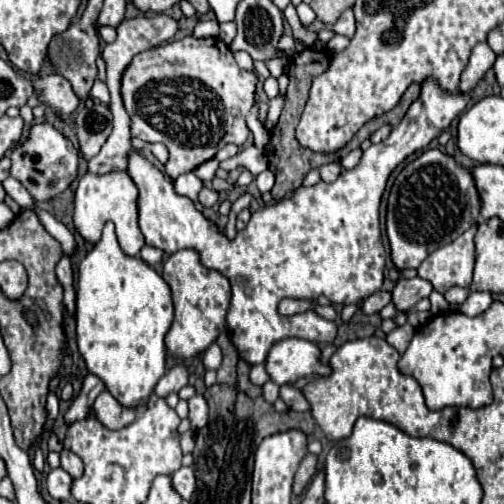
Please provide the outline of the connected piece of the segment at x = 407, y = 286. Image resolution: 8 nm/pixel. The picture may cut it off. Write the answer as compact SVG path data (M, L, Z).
M420 277L414 279L400 279L392 289L392 303L398 311L410 311L420 299L432 293L432 285Z

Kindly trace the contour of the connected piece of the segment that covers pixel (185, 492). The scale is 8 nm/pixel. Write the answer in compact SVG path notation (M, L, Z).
M180 467L176 473L172 473L172 485L182 495L182 499L190 499L196 489L196 475L192 467Z

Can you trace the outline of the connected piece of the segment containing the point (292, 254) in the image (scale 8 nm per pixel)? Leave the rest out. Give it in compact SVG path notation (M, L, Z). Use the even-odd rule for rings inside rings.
M426 79L422 83L422 93L410 105L406 117L392 129L388 139L384 139L378 145L370 145L370 149L364 151L360 163L350 169L342 171L340 177L334 183L320 181L314 187L300 187L294 191L290 199L282 199L274 205L266 205L258 209L244 231L238 231L234 241L228 241L224 233L216 229L200 211L196 211L194 203L188 197L180 197L174 191L172 181L164 177L164 173L152 165L140 151L128 153L128 175L138 187L138 215L140 215L140 229L146 237L146 245L158 247L164 251L166 257L176 253L178 249L196 249L200 253L200 261L204 267L220 271L228 277L232 285L232 301L226 316L227 333L236 345L240 357L248 361L250 365L262 363L268 357L268 351L274 343L298 337L312 343L332 343L337 335L337 325L320 317L314 311L306 311L302 315L282 317L278 315L278 303L284 297L310 297L316 299L318 295L324 295L332 303L347 305L358 303L362 297L380 291L384 283L384 267L386 267L386 251L380 237L380 219L378 219L378 207L380 199L386 187L386 181L390 173L414 151L424 149L436 135L440 135L452 119L468 105L470 95L468 93L444 93L432 79ZM343 295L348 295L348 302L343 302Z

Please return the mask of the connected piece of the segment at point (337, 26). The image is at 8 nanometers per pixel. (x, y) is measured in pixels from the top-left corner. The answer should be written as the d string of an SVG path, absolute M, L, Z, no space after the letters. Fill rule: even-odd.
M346 9L340 19L332 25L332 31L336 35L344 35L344 37L352 37L354 35L354 15L352 15L352 9Z

